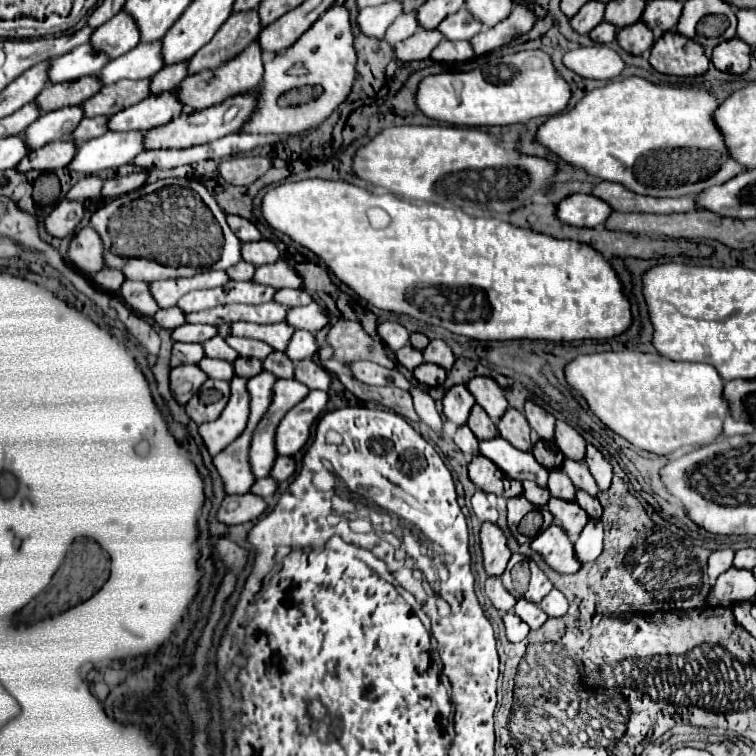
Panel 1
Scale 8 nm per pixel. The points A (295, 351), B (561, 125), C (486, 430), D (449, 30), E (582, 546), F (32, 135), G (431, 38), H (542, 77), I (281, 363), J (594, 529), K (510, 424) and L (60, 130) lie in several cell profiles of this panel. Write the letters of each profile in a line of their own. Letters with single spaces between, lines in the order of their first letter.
A
B
C
D
E J
F L
G
H
I
K

